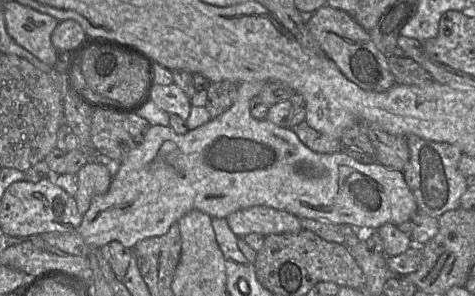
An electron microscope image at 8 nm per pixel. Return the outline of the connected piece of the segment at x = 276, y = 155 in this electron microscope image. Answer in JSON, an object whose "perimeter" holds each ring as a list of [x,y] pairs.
{"perimeter":[[[250,81],[239,83],[237,98],[228,110],[216,118],[211,119],[204,125],[199,126],[194,130],[189,130],[183,135],[175,133],[169,125],[150,126],[143,141],[140,144],[135,145],[122,162],[116,164],[108,191],[102,195],[97,195],[92,198],[89,209],[83,215],[81,224],[75,232],[51,232],[39,235],[41,235],[48,244],[55,246],[65,253],[87,256],[90,247],[101,248],[112,241],[118,241],[124,247],[133,249],[139,241],[166,234],[173,223],[178,222],[182,216],[191,210],[202,211],[210,215],[212,218],[227,218],[230,214],[239,210],[254,206],[265,206],[276,210],[286,211],[299,219],[307,218],[332,224],[349,225],[362,232],[377,230],[384,224],[393,224],[398,226],[412,219],[412,217],[418,212],[418,207],[414,195],[405,181],[403,172],[389,169],[378,162],[372,164],[361,164],[349,155],[345,154],[343,149],[336,153],[316,153],[310,150],[299,140],[292,128],[281,128],[267,119],[257,120],[253,118],[250,113],[250,102],[254,97],[259,95],[263,86],[267,82],[269,81]]]}

